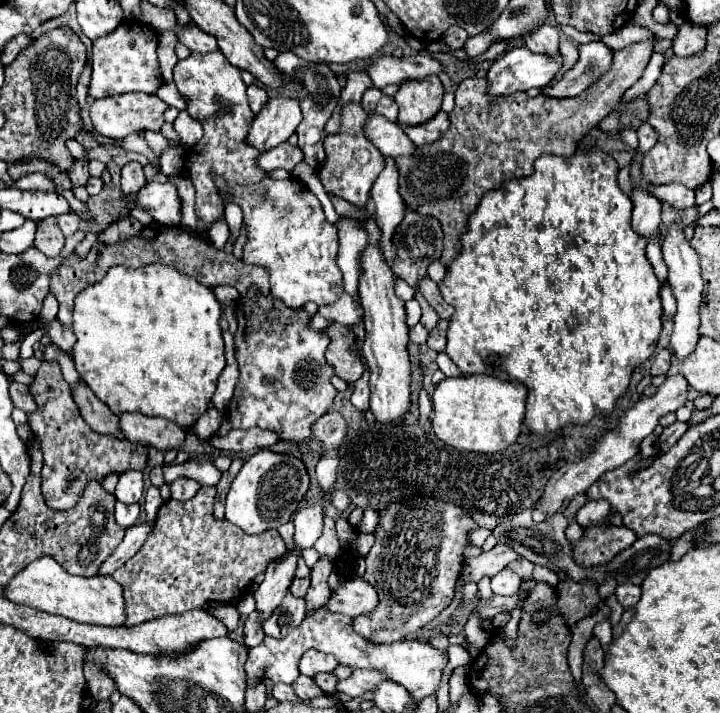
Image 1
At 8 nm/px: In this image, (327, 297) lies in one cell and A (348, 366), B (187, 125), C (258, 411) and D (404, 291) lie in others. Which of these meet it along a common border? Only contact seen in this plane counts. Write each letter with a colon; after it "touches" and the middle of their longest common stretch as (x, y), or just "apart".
A: apart
B: touches (199, 123)
C: touches (284, 303)
D: apart

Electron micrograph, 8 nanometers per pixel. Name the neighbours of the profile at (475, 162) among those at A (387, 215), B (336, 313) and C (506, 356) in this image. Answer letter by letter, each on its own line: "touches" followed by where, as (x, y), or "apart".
A: touches (398, 186)
B: apart
C: touches (498, 189)

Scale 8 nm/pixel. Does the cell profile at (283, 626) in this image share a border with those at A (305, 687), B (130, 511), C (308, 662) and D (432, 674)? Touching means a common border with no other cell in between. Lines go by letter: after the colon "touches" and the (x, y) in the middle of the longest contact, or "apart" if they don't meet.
A: apart
B: apart
C: apart
D: touches (289, 632)

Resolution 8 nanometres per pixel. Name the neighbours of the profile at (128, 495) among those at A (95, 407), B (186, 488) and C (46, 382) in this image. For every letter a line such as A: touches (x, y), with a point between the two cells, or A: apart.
A: apart
B: apart
C: touches (130, 469)

